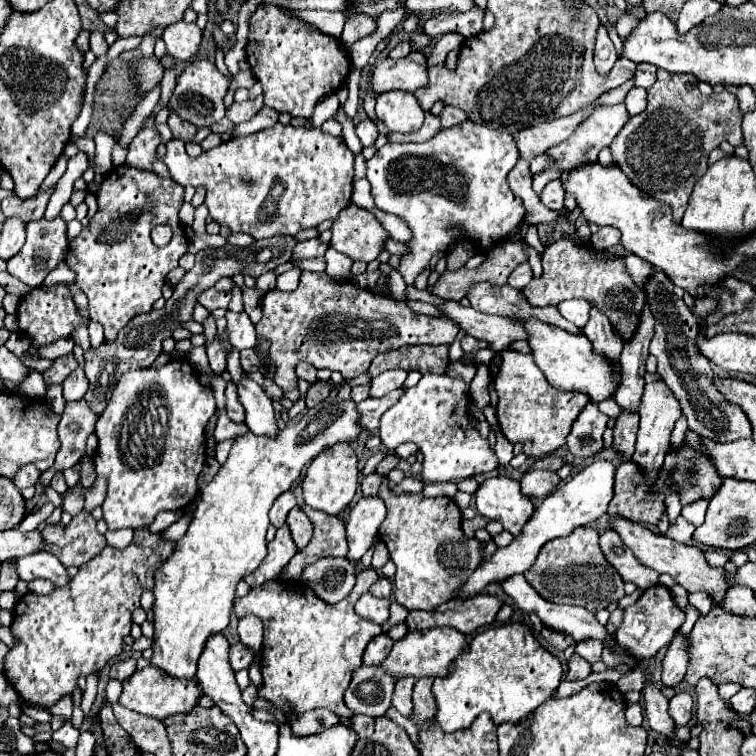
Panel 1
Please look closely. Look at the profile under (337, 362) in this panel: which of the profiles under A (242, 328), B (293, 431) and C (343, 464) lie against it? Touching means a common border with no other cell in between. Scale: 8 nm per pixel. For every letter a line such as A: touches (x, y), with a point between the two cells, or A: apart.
A: touches (256, 337)
B: apart
C: apart

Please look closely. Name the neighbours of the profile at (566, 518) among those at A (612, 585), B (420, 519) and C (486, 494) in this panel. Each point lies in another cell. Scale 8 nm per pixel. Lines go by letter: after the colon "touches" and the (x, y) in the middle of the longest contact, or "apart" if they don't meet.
A: touches (554, 538)
B: touches (467, 580)
C: touches (527, 521)

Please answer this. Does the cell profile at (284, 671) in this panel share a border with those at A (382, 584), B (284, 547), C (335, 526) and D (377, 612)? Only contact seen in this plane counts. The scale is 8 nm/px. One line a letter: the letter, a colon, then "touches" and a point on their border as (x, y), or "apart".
A: touches (373, 583)
B: touches (264, 582)
C: touches (289, 579)
D: touches (362, 616)

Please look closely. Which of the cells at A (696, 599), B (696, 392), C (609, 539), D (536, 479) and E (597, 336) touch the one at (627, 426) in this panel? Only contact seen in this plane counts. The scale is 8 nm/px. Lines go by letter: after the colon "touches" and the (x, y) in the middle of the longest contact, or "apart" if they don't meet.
A: apart
B: apart
C: apart
D: apart
E: apart

